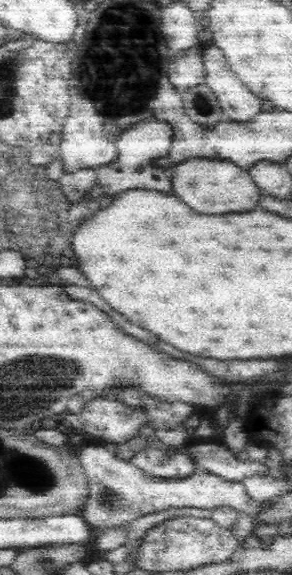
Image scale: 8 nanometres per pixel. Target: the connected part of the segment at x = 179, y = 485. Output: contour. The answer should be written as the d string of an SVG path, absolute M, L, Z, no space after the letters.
M86 445L80 448L80 451L79 457L84 463L91 492L81 514L97 532L102 531L106 526L129 523L140 514L162 511L170 507L206 509L212 504L229 502L238 511L244 510L249 514L258 504L248 501L243 482L230 482L198 470L180 479L151 480L134 469L128 461L116 458L116 455L106 446Z

